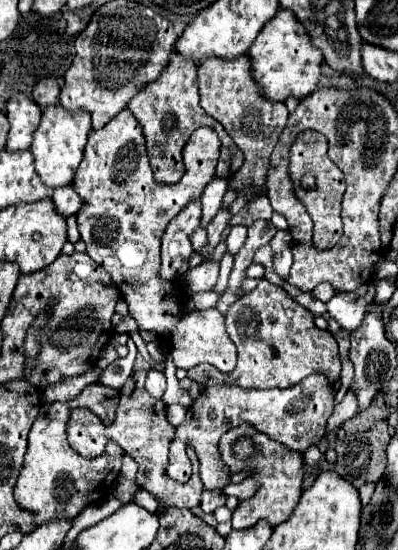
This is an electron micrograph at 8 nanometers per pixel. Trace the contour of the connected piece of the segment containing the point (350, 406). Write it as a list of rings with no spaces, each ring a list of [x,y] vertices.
[[[347,392],[347,394],[343,396],[343,400],[335,406],[335,412],[331,414],[331,418],[329,418],[329,422],[327,422],[327,432],[333,430],[333,428],[337,428],[337,426],[341,426],[345,420],[349,420],[349,418],[353,418],[353,416],[357,416],[357,414],[359,414],[357,398],[355,398],[353,392]]]

